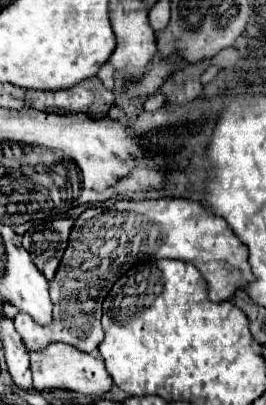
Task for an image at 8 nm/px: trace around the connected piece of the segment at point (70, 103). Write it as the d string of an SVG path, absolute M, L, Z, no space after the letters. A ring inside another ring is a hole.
M87 78L65 90L39 90L39 96L43 96L43 104L39 104L39 110L43 112L85 112L93 118L101 118L103 112L107 112L109 106L115 102L113 92L107 90L99 78Z

